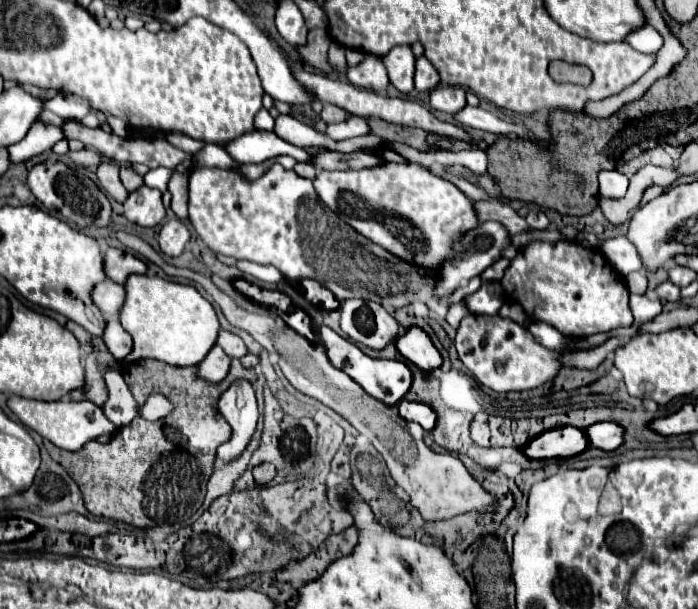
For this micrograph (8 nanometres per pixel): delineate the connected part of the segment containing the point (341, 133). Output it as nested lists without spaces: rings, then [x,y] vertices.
[[[353,116],[351,120],[345,120],[345,122],[328,124],[326,128],[327,136],[333,140],[349,140],[355,136],[363,136],[367,132],[369,132],[367,122],[357,116]]]

